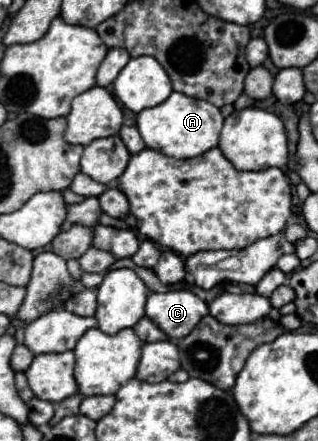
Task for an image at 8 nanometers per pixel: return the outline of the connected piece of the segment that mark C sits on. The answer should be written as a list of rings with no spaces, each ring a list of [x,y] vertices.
[[[189,290],[149,294],[145,316],[169,338],[185,338],[209,314],[207,304]]]

